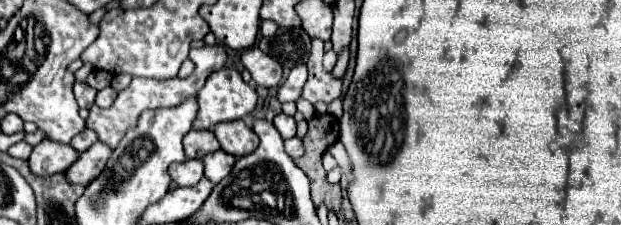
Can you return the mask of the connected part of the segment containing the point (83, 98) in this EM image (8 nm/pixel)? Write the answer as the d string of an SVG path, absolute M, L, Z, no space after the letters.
M74 83L74 95L80 107L90 109L94 105L94 97L96 97L96 89L92 89L88 83Z

